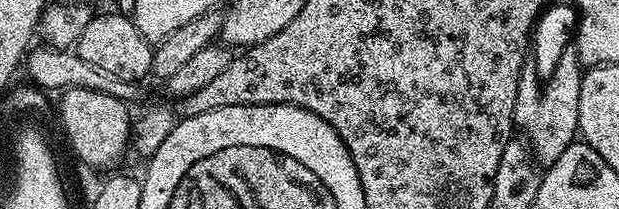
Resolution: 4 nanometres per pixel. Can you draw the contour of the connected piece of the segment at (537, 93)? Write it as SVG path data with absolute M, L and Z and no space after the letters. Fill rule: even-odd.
M563 47L560 62L557 62L553 75L547 77L546 86L540 90L542 83L536 68L535 56L528 52L521 64L520 78L517 80L516 103L513 107L513 122L519 131L524 132L531 155L543 167L550 167L568 146L575 143L579 135L580 86L584 65L578 57L577 47Z

